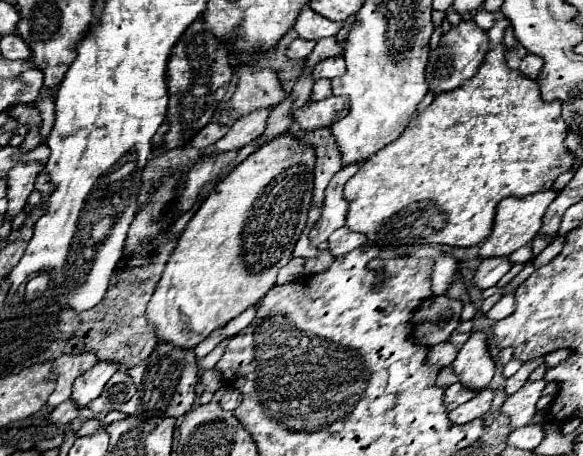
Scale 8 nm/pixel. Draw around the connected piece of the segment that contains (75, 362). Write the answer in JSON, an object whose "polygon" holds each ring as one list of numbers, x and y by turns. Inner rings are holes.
{"polygon":[[81,353,81,355,61,355,53,363,53,375,55,375,55,391,47,399,47,407,57,407,63,401,69,399,73,381,89,371,89,367,97,365,95,353]]}

